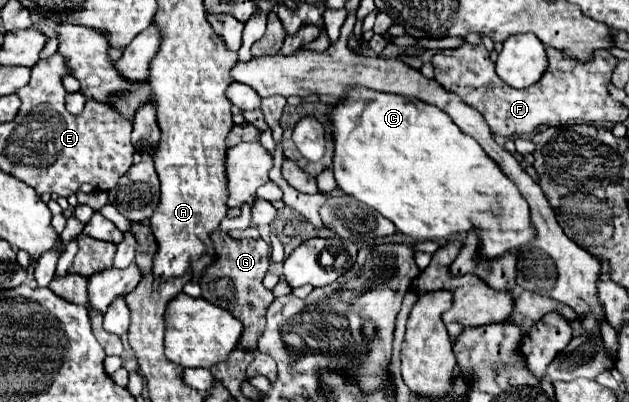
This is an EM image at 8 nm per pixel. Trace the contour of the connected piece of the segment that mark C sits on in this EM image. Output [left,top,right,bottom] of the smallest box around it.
[331,87,537,259]

